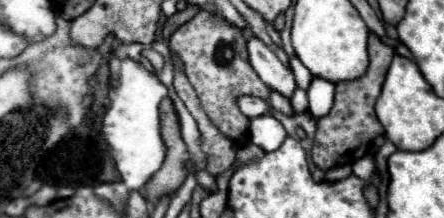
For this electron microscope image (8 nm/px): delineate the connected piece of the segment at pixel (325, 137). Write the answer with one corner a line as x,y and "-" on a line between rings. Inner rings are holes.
371,32
369,34
371,64
369,64
367,74
357,78
357,80
351,80
351,82
335,84
335,104
333,104
331,112
323,118
317,118
317,136
315,136
315,144
313,144
313,160
319,168
331,170
331,168
341,166
341,164
357,162
371,148
371,142
363,142
363,140
373,140
373,138
385,134
381,122
375,116
375,100
381,94
381,86
385,82
385,74
387,74
389,64
393,60
393,52
395,50
391,46
383,44
381,38

